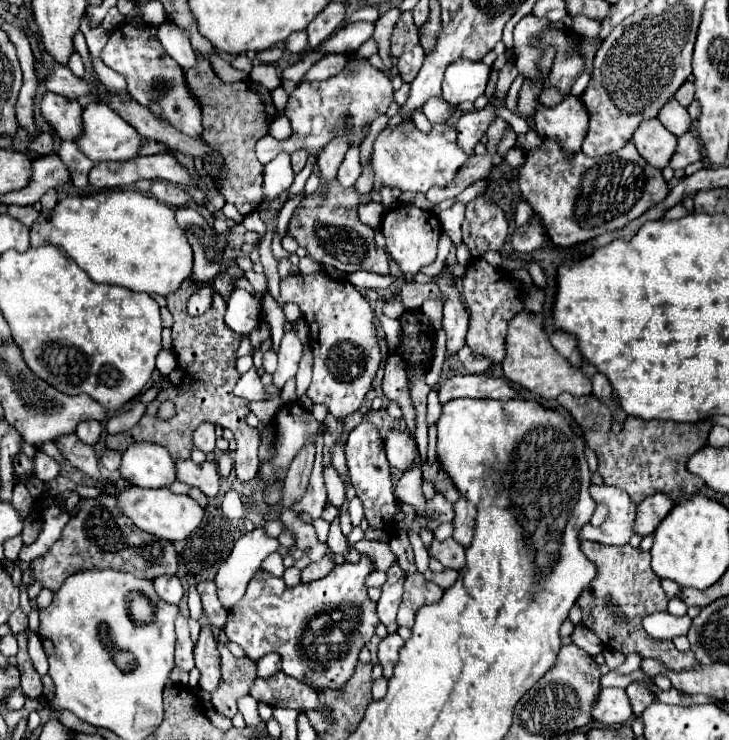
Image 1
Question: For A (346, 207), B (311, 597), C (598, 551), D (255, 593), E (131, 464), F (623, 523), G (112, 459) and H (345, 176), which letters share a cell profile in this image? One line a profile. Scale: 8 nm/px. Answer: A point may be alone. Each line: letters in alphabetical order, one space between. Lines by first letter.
A
B D
C
E
F
G
H

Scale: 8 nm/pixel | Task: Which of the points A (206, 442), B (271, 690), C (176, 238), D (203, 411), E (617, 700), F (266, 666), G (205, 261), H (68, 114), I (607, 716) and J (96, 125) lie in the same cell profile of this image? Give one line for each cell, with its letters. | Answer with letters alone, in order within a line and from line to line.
A
B
C
D
E I
F
G
H
J

